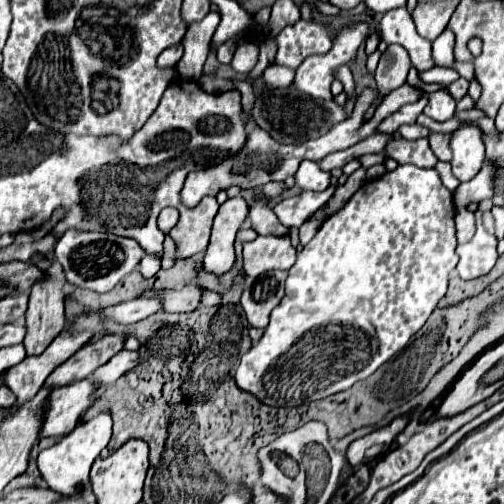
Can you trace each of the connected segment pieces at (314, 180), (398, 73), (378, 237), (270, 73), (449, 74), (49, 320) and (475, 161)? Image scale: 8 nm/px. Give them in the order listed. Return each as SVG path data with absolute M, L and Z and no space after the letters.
M303 160L293 178L295 178L295 186L299 186L301 190L317 190L319 192L329 186L331 174L325 170L319 170L317 162Z
M389 44L375 70L379 94L387 94L387 92L403 86L407 82L405 78L407 78L409 68L411 68L411 60L409 60L407 50L403 50L403 46Z
M397 166L393 172L385 172L381 178L367 180L351 198L349 202L337 210L333 216L329 216L319 232L313 236L313 240L297 252L295 264L289 268L289 276L285 282L285 296L279 302L279 306L273 308L271 312L271 322L265 328L263 338L251 346L251 350L241 358L241 364L235 372L237 386L255 394L263 404L269 406L285 406L293 408L305 402L313 402L319 398L327 398L335 392L351 388L355 382L365 380L371 376L379 366L383 366L391 356L395 356L399 350L403 350L409 342L409 338L427 322L431 312L437 308L439 300L447 292L447 280L449 272L457 266L457 238L455 238L455 204L453 204L453 192L447 190L441 182L441 176L435 168L417 168L417 166Z
M269 65L262 74L264 82L270 88L289 87L294 80L295 71L285 66Z
M434 66L430 70L419 73L419 78L424 83L443 84L446 88L460 77L453 68Z
M53 262L53 266L47 270L45 280L37 282L31 288L25 322L27 336L23 340L27 354L41 354L63 330L65 326L63 284L65 284L63 268L59 266L59 262Z
M459 120L461 126L451 134L451 152L453 152L453 176L461 182L471 180L485 162L485 146L483 146L483 130L469 122Z

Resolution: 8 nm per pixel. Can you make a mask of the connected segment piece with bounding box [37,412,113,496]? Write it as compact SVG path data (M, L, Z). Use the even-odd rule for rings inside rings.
M101 412L95 418L87 420L87 422L79 422L73 432L69 432L67 436L63 436L57 444L53 444L51 448L43 450L37 458L37 466L39 472L43 476L43 480L47 482L47 486L51 490L57 490L61 494L75 494L77 486L87 486L89 482L89 470L91 464L95 462L95 458L101 454L101 450L107 446L109 438L111 438L111 414L109 412Z

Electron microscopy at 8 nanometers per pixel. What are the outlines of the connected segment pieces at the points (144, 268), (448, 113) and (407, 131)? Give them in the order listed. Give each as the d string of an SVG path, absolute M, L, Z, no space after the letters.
M145 254L139 266L141 266L141 274L149 278L149 276L153 276L153 274L161 268L161 262L159 262L157 256L149 256L149 254Z
M445 88L437 90L437 92L431 92L429 102L427 102L423 112L437 122L451 120L455 116L455 98L451 98L451 94L447 94Z
M411 124L411 126L401 126L399 134L407 140L417 140L417 138L427 138L431 134L429 128L423 128L419 124Z

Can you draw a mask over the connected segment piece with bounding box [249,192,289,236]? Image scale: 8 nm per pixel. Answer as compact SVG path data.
M259 192L253 194L253 198L251 198L249 220L251 220L251 228L257 234L263 234L263 236L287 234L289 232L281 222L277 222L277 216L275 216L273 208L267 206L267 202L263 198L259 198Z

